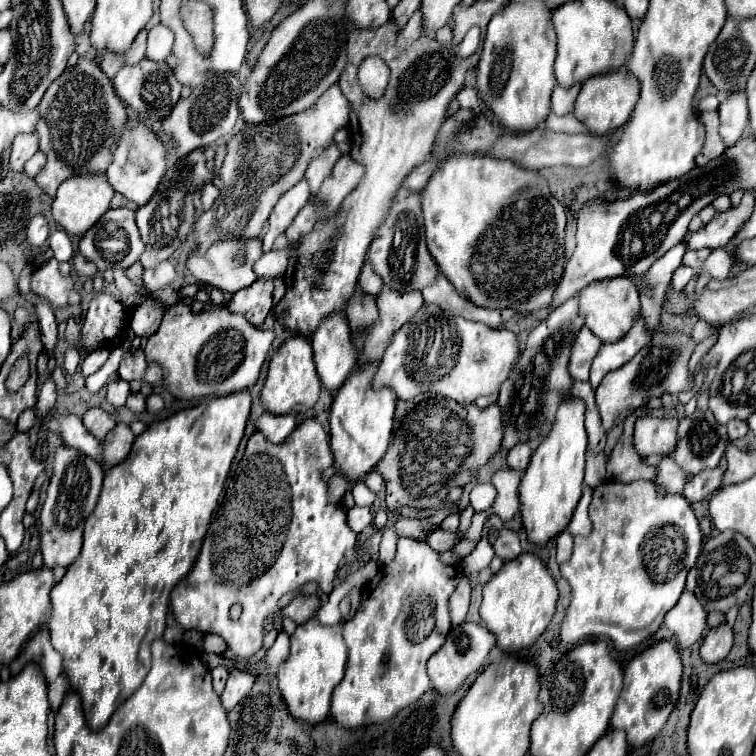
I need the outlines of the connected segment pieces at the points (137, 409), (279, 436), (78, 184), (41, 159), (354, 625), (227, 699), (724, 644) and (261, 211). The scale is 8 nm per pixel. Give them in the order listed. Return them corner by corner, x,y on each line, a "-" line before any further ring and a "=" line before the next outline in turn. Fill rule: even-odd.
136,392
136,394
130,394
128,396
128,402
126,402
126,406
134,412
134,414
140,414
140,412
144,412
146,410
146,398
144,398
144,394
142,392
=
264,412
258,422
256,422
256,430
260,430
270,442
278,440
286,440
286,436
290,436
290,432
294,432
296,428
296,414
272,414
272,412
=
82,174
82,176
74,176
64,180
58,186
56,198
52,202
52,218
68,232
68,234
76,234
82,236
86,230
90,230
98,218
110,208
110,200
114,196
112,186
108,184
104,174
=
36,152
36,156
24,166
24,172
30,176
30,178
34,178
40,170
42,170
42,166
44,166
44,162
46,162
46,156
44,156
44,152
=
398,540
394,560
362,588
360,608
344,626
348,664
344,680
332,692
332,716
342,728
386,722
430,688
426,662
450,632
448,600
460,580
462,572
450,568
448,576
448,566
424,542
=
232,670
230,672
226,688
224,688
222,696
220,696
222,706
226,708
226,712
230,712
250,692
254,680
256,678
250,672
246,672
246,670
=
722,622
720,626
708,630
708,634
704,636
700,646
700,658
706,664
716,664
728,656
732,642
734,642
732,628
726,622
=
334,84
306,112
274,122
246,124
234,134
226,144
224,164
218,174
222,188
216,210
204,212
194,226
198,248
208,250
216,240
256,238
278,198
302,178
308,162
332,142
334,132
348,124
348,112
350,104
342,96
338,84
-
262,196
270,196
270,200
262,200

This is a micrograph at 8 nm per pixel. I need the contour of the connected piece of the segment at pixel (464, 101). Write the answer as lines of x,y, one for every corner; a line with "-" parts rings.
464,86
464,88
456,94
456,98
458,98
458,102
460,102
460,108
478,112
478,94
476,94
476,88

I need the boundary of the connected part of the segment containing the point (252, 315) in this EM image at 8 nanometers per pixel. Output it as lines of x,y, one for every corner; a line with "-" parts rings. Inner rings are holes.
258,278
252,286
238,290
232,296
228,310
242,314
250,324
260,326
272,308
272,290
272,278

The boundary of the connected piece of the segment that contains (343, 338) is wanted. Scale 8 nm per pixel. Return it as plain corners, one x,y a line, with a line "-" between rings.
340,312
326,316
312,332
310,344
322,384
328,390
338,390
358,362
358,352
352,344
346,318

